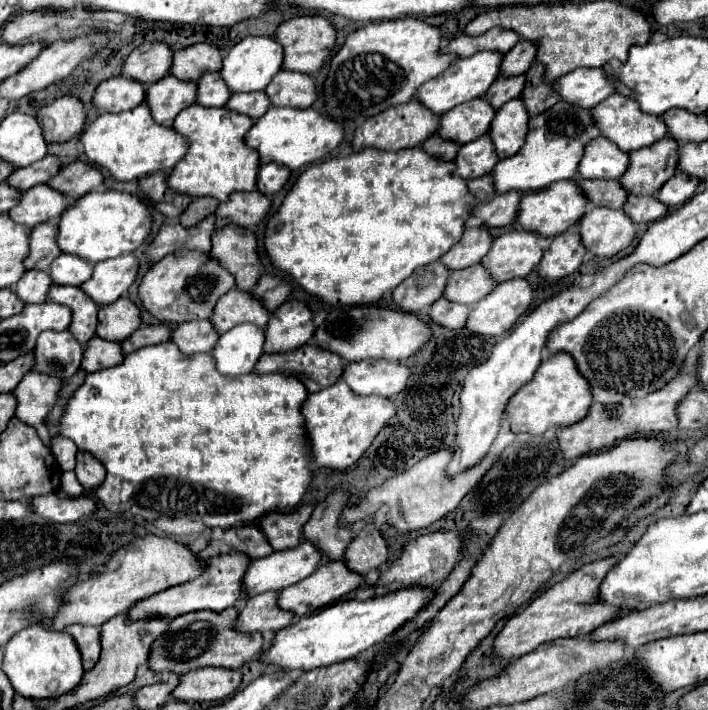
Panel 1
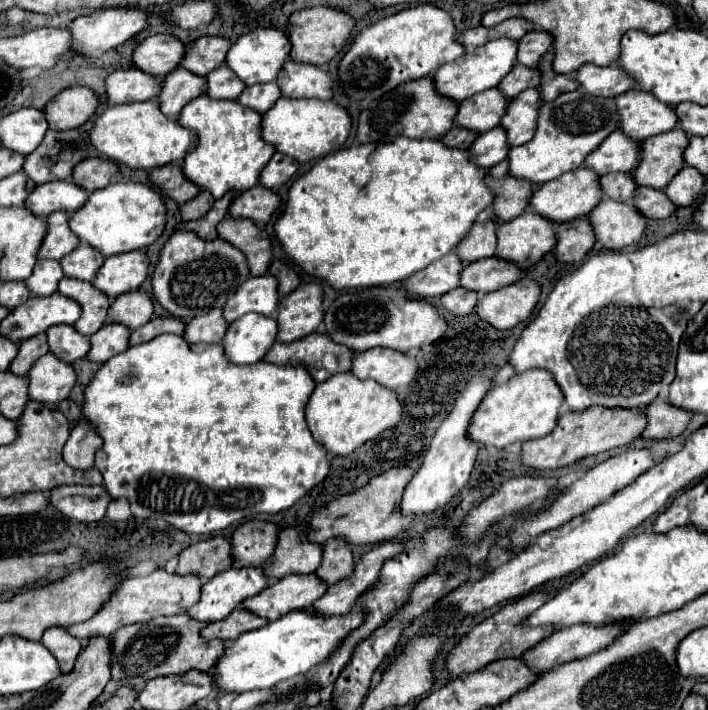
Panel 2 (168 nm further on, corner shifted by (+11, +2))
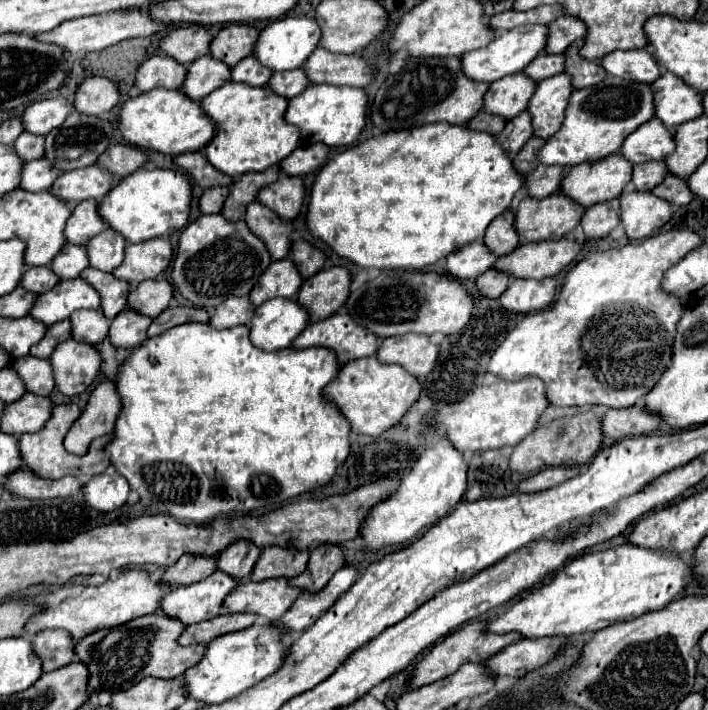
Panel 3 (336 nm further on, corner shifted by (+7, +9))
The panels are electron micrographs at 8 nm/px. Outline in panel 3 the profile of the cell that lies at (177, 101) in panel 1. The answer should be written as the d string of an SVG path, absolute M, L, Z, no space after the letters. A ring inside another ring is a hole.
M205 55L187 67L187 77L185 77L181 91L189 99L199 103L205 95L209 95L211 91L215 91L217 87L221 87L227 81L229 81L229 67Z

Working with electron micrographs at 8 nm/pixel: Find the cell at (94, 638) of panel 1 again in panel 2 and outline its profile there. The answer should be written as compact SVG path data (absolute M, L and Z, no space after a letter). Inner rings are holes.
M49 628L45 630L41 644L57 658L63 674L71 672L75 666L75 658L81 652L81 642L73 638L65 628Z

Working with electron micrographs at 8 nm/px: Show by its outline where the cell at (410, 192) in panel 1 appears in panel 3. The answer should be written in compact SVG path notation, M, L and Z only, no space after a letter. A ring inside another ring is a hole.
M431 123L425 127L413 127L407 131L389 131L381 133L377 137L371 137L363 143L357 143L353 147L347 147L343 153L337 153L333 159L329 159L321 171L317 173L311 193L309 193L309 203L307 203L307 229L311 231L313 237L319 241L325 241L331 251L335 251L339 257L345 257L361 267L377 267L377 269L423 269L427 265L433 265L435 261L447 257L451 251L457 247L463 247L471 241L481 241L487 225L493 221L493 217L501 215L513 195L521 189L523 179L521 175L513 169L511 159L507 159L505 151L495 143L495 137L489 133L479 133L479 131L469 131L463 125L449 125L449 123Z

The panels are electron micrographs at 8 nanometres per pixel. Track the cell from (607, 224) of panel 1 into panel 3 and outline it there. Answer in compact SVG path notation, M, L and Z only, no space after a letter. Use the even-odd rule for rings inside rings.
M623 191L619 203L625 235L633 241L653 235L671 219L671 205L653 193Z

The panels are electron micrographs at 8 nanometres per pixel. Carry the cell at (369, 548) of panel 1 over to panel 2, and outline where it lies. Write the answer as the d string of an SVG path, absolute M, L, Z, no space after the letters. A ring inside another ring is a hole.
M329 540L323 544L323 560L315 570L315 576L321 578L325 584L335 584L341 578L353 572L353 554L351 548L341 540Z

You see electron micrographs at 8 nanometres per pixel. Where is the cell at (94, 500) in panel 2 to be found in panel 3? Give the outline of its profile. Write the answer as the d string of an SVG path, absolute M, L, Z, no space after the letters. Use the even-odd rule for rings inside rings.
M103 473L91 477L83 485L85 501L97 511L115 511L119 509L129 495L129 485L119 473Z

